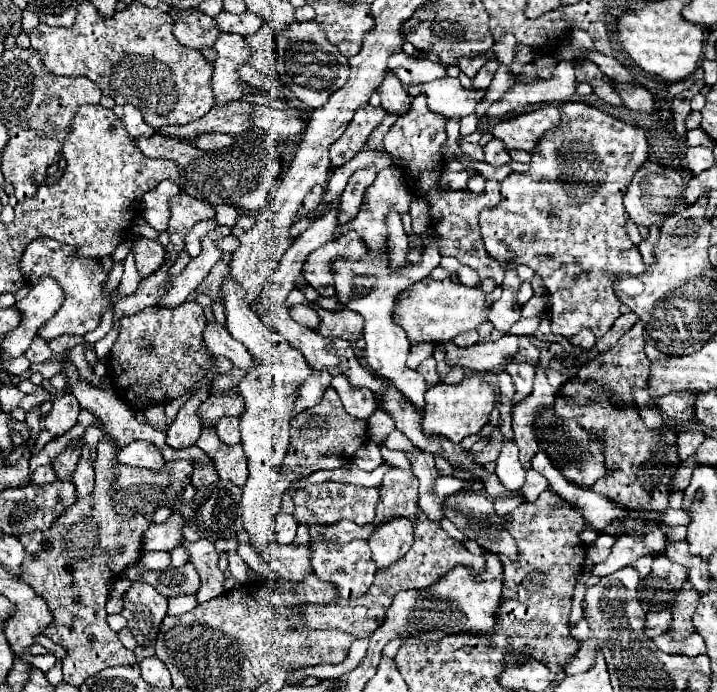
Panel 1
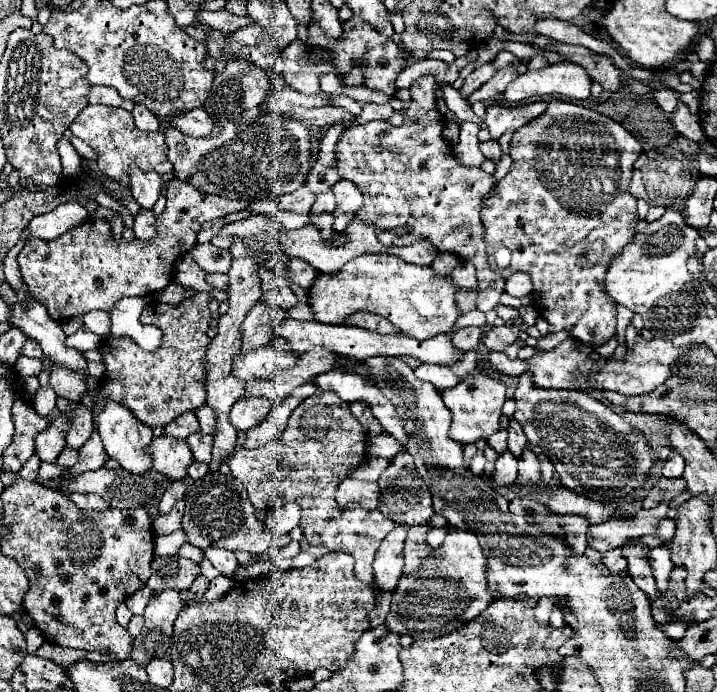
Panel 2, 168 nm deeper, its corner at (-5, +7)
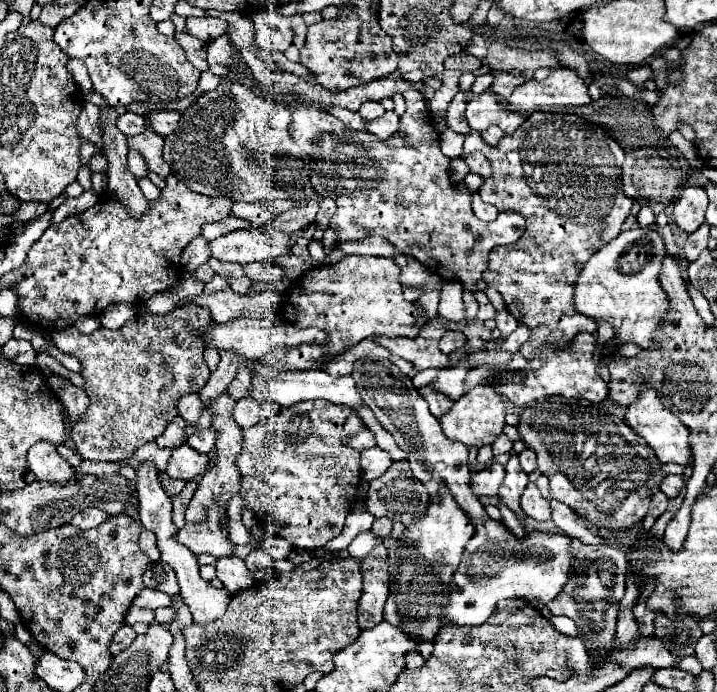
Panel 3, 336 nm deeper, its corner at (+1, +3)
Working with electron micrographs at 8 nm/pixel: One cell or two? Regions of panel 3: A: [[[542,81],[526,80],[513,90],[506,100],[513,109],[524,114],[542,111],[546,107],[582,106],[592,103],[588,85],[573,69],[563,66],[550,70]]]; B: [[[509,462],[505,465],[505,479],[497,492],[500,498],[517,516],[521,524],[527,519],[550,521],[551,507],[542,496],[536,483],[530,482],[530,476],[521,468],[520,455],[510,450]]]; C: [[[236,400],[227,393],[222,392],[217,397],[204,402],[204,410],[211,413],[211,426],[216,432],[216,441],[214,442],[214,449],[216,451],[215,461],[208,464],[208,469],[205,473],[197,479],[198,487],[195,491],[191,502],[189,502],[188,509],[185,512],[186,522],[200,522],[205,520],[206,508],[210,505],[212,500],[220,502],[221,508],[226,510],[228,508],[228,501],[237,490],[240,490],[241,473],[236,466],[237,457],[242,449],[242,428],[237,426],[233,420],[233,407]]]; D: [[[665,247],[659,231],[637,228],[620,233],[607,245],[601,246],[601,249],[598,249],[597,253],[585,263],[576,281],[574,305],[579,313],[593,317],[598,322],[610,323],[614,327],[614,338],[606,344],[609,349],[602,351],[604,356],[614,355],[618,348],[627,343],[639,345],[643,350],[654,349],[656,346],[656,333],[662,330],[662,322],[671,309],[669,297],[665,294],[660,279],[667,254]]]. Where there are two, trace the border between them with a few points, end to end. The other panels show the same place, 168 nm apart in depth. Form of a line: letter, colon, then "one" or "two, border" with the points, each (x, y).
A: one
B: two, border (530, 482), (521, 491), (519, 498), (519, 508), (527, 518)
C: one
D: one

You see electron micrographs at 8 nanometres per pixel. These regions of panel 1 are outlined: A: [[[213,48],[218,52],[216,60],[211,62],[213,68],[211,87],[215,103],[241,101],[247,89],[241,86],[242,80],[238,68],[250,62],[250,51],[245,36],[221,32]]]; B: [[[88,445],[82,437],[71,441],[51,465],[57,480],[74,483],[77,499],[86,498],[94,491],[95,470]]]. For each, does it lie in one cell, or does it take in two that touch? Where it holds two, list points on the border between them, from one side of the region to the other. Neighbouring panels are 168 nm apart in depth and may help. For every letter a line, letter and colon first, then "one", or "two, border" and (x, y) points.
A: one
B: two, border (67, 449), (76, 448), (80, 452), (76, 467), (71, 475), (71, 481)

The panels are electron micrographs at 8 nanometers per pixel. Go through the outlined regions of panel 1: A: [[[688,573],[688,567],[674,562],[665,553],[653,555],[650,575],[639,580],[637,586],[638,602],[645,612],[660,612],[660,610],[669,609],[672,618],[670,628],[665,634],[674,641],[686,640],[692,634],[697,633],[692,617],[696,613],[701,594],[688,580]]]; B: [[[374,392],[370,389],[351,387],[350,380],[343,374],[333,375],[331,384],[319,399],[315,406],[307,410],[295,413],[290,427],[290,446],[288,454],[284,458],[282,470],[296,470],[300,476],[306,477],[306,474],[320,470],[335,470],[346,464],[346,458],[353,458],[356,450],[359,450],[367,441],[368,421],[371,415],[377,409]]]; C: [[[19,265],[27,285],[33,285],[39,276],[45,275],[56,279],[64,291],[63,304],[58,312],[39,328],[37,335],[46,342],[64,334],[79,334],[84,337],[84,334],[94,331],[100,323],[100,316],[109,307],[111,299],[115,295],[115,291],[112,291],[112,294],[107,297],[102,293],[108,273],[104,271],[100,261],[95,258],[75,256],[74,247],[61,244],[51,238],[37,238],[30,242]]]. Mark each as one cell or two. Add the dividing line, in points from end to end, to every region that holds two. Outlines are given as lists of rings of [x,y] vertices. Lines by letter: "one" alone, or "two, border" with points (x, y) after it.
A: two, border (687, 579), (677, 591), (669, 609)
B: two, border (330, 386), (337, 391), (342, 406), (351, 415), (355, 418), (366, 420)
C: one

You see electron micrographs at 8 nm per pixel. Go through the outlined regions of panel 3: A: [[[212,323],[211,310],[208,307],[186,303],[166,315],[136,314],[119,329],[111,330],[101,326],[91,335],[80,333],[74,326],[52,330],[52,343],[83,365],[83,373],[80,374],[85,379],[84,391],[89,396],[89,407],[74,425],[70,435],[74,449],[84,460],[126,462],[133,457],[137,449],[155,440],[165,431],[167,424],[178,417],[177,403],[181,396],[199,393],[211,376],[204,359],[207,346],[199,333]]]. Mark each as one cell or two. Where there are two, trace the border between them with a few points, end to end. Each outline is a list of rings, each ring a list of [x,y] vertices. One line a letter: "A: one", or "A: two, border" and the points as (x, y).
A: one

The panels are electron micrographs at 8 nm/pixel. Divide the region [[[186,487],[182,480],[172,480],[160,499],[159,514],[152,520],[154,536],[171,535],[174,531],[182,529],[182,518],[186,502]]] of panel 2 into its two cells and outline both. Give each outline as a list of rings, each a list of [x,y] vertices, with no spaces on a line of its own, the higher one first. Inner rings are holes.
[[[172,480],[172,485],[168,485],[168,489],[160,499],[159,511],[161,513],[171,512],[177,501],[184,500],[185,489],[186,487],[182,480]]]
[[[177,501],[171,512],[161,513],[152,520],[152,532],[154,536],[171,535],[174,531],[182,529],[182,518],[186,502]]]

